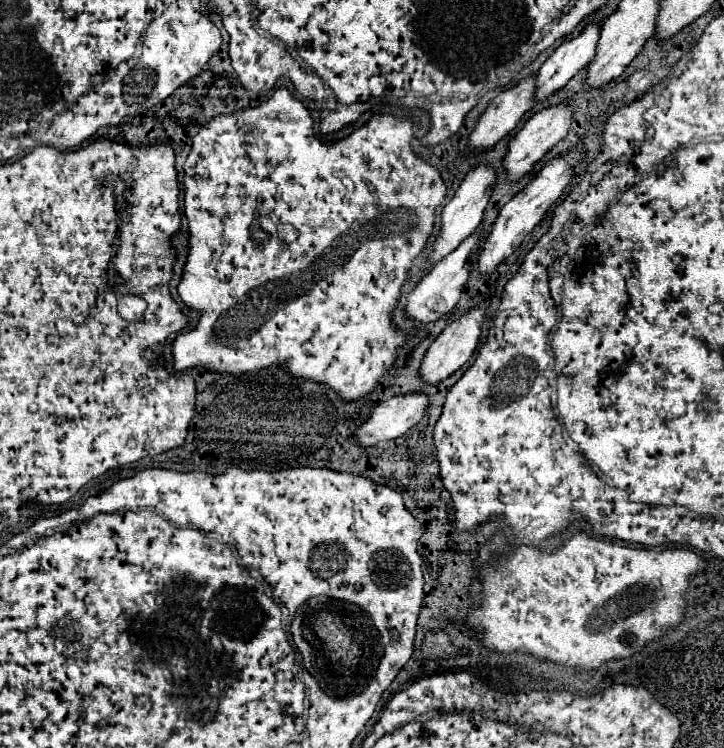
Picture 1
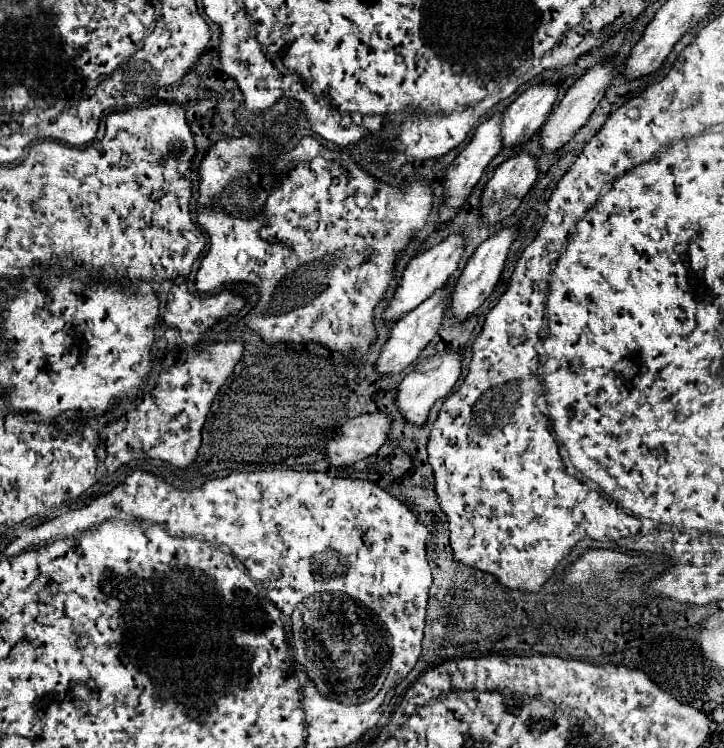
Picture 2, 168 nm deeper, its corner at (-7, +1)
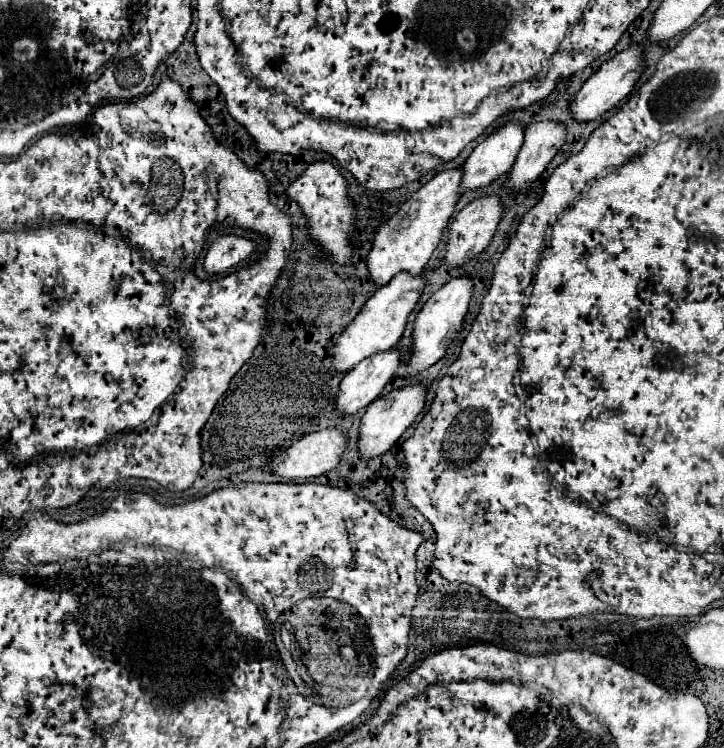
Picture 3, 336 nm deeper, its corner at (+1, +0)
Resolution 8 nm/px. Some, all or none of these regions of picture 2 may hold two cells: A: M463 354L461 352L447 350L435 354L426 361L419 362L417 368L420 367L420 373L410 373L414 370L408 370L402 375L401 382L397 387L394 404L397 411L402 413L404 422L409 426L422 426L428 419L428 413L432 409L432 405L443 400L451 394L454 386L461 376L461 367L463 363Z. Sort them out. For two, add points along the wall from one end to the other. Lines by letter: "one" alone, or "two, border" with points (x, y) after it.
A: one

